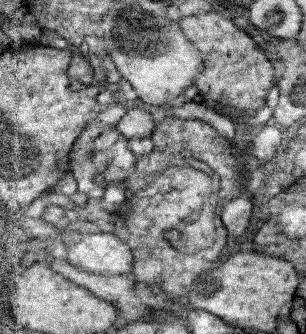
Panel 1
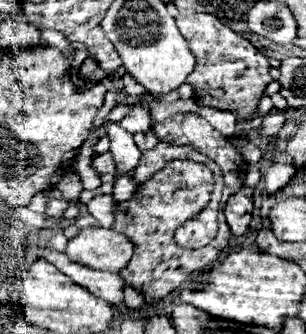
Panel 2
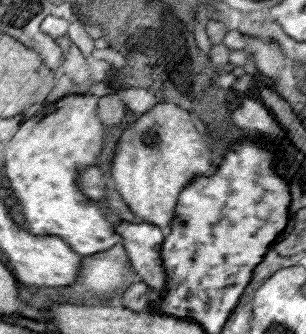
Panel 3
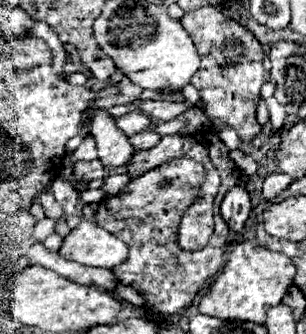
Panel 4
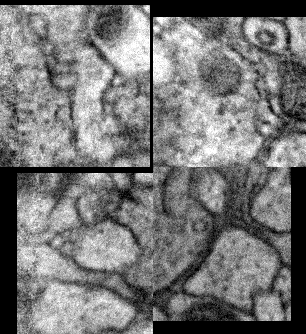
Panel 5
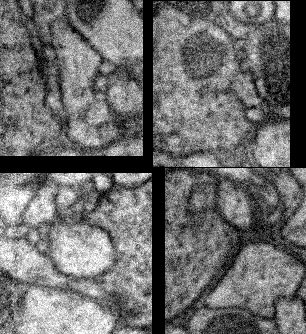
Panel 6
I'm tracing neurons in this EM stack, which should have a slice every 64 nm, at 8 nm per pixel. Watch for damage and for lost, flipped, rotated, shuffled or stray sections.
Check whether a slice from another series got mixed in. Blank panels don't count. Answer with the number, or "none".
3

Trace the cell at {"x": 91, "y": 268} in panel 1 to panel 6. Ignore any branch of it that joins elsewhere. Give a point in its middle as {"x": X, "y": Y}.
{"x": 83, "y": 252}

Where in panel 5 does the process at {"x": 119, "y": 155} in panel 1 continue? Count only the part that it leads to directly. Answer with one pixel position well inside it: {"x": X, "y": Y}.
{"x": 94, "y": 77}

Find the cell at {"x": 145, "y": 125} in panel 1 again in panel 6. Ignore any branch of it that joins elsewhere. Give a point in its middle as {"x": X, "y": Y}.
{"x": 99, "y": 114}

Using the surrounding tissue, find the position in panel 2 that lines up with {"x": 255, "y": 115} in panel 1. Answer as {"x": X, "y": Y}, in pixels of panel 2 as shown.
{"x": 256, "y": 106}

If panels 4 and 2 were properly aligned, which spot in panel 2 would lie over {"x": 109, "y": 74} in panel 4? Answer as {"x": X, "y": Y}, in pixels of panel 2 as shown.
{"x": 113, "y": 68}

